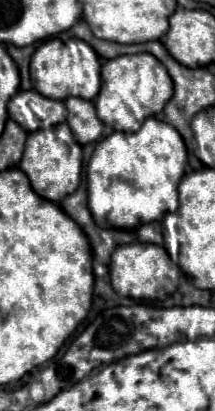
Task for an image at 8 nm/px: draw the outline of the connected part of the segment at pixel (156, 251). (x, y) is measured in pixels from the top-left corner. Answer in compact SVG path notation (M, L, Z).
M128 243L116 247L110 259L110 282L114 291L132 299L166 299L178 287L180 269L172 263L162 245Z

